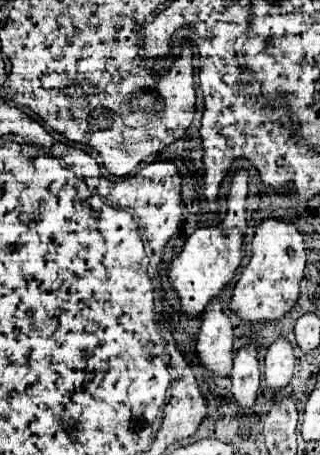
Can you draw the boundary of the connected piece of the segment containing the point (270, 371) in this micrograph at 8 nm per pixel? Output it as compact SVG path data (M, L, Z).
M277 338L269 346L263 358L263 374L265 374L267 386L273 392L283 390L293 378L293 368L295 368L293 346L285 338Z

